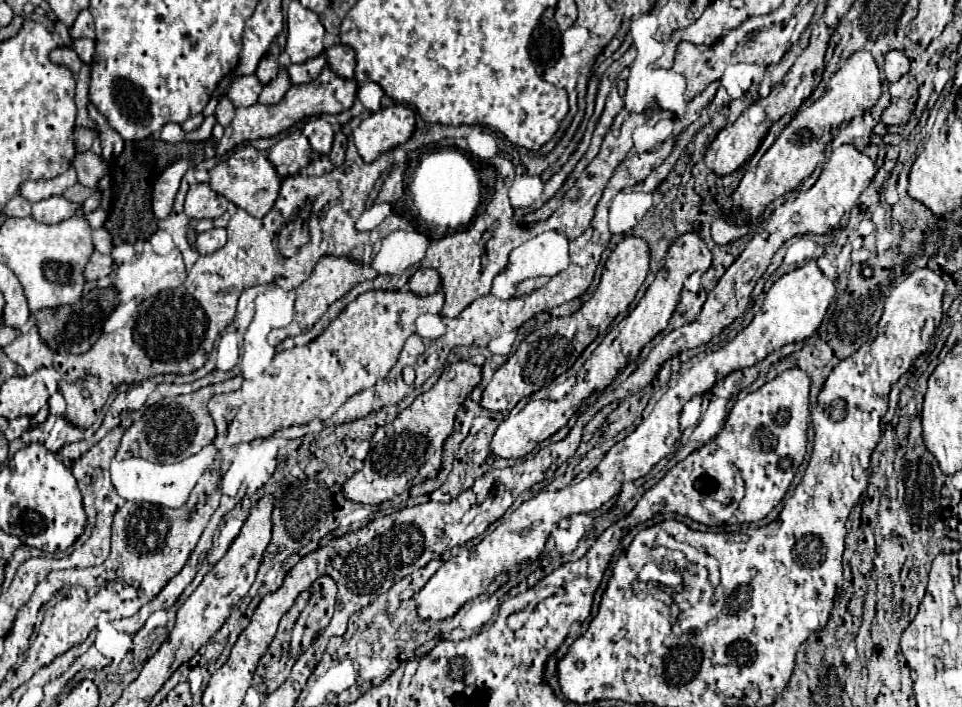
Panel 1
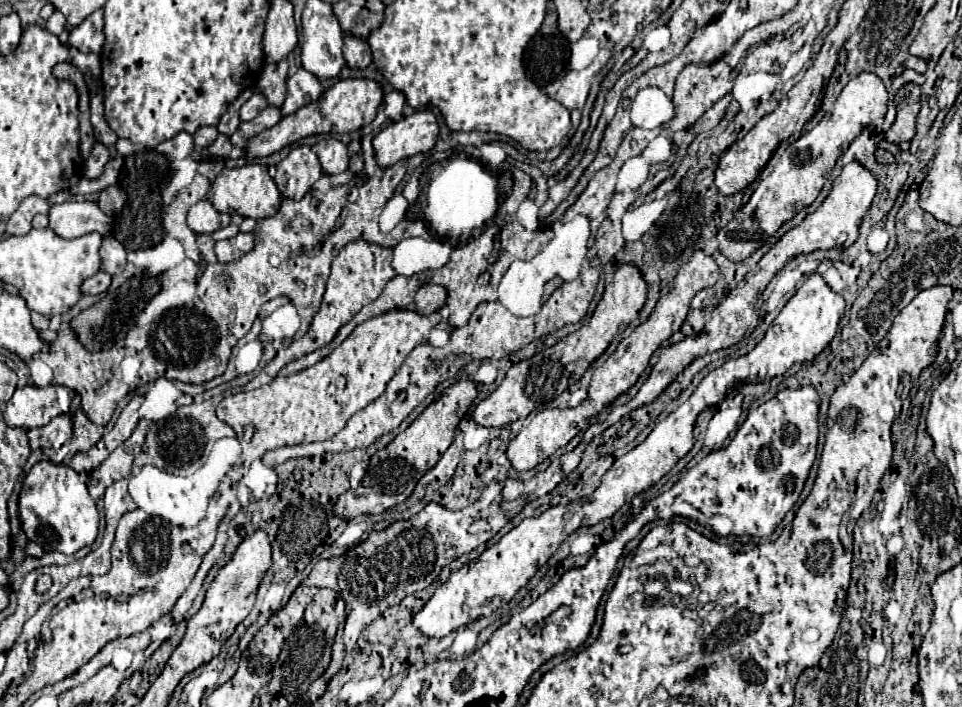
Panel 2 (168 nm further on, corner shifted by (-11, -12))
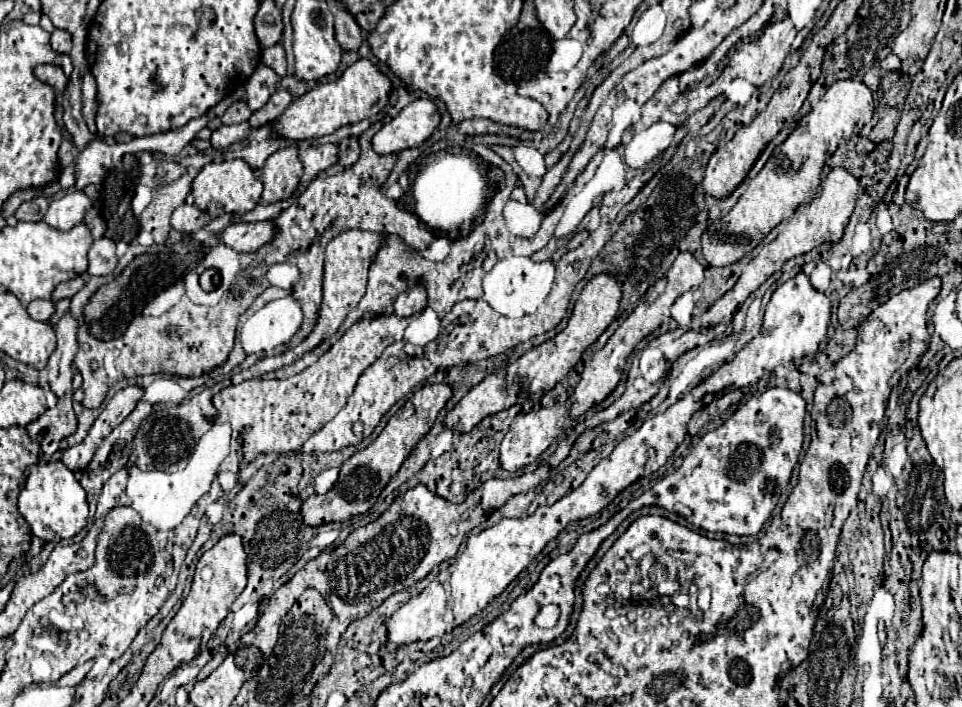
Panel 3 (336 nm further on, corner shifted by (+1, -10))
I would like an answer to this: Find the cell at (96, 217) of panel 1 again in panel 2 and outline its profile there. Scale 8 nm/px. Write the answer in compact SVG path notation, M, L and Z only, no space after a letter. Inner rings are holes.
M66 201L50 207L50 229L64 239L76 239L86 233L112 233L112 217L102 213L92 201Z

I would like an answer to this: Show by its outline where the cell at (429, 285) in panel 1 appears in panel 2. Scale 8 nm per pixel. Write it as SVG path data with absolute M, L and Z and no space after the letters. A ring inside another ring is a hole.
M426 283L418 289L414 297L414 305L416 305L414 311L420 315L430 315L436 313L444 303L446 303L446 289L434 283Z

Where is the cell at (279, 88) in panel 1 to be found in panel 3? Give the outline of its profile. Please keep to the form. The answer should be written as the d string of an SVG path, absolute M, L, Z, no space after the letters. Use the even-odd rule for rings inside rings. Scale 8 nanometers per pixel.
M244 121L244 123L234 123L234 125L222 125L220 129L216 129L210 137L212 141L212 147L214 149L224 149L232 143L238 143L242 141L246 135L250 133L250 123Z

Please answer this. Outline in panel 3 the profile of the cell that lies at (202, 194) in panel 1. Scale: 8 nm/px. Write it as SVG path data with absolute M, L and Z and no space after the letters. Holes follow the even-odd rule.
M184 203L172 213L172 227L184 235L192 235L196 229L202 229L210 223L210 215L198 209L194 203Z

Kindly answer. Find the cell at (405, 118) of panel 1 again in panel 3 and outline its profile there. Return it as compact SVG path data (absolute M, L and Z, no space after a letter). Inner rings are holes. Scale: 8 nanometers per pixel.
M420 97L404 107L390 123L372 137L372 147L378 155L400 153L410 147L420 147L438 127L440 115L432 99Z

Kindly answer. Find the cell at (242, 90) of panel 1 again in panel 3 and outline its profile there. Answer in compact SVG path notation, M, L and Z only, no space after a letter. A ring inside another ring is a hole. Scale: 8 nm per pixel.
M234 101L228 111L222 115L222 123L226 125L232 125L232 123L242 123L242 121L248 121L252 115L250 107L246 105L246 101Z

